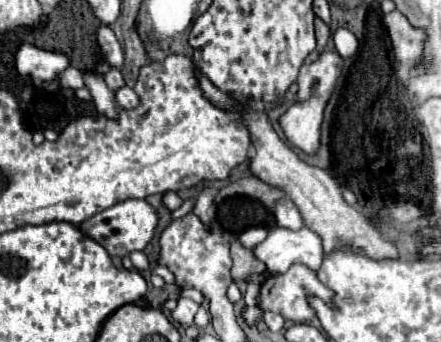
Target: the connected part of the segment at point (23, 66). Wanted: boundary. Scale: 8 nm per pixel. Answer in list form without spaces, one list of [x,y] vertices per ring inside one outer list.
[[[22,43],[16,51],[16,71],[22,77],[52,81],[68,65],[70,65],[70,61],[64,53],[44,51],[44,49],[38,49],[28,43]]]

